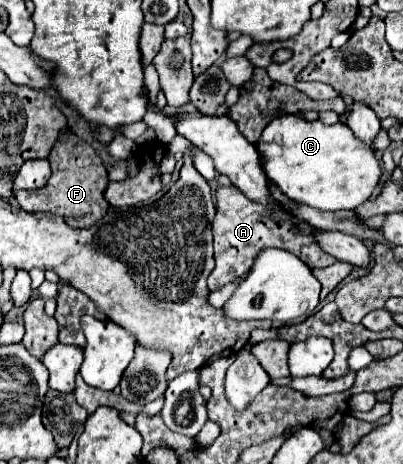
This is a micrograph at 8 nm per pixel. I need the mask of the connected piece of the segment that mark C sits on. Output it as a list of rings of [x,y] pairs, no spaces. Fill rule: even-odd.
[[[300,116],[276,118],[272,120],[272,124],[268,124],[268,128],[264,128],[258,152],[262,154],[262,166],[268,172],[268,178],[276,182],[276,186],[280,186],[286,196],[318,210],[354,210],[372,196],[374,188],[382,178],[382,168],[376,160],[374,150],[358,140],[354,132],[340,122],[334,126],[326,126],[322,122],[306,122]]]

